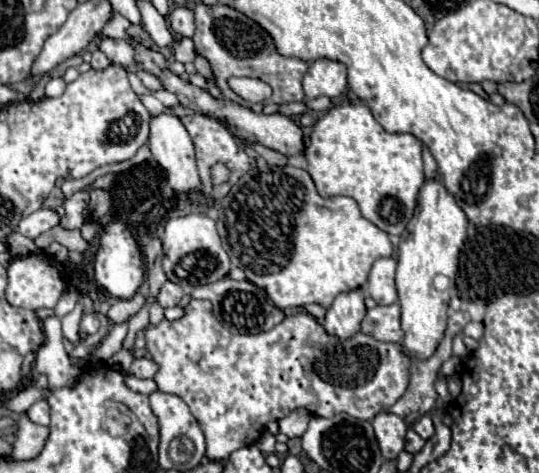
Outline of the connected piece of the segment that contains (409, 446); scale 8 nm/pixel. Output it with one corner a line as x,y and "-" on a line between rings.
409,429
407,431
407,437
405,437
405,451
409,451
409,453
417,453
417,451
421,451
421,447
425,445
425,441
413,431
413,429

